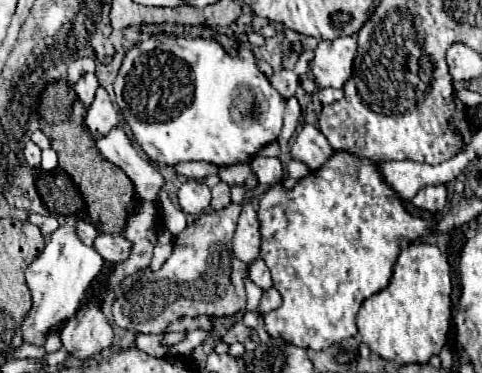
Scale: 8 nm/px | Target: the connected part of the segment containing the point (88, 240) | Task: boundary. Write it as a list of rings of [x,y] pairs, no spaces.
[[[82,220],[76,222],[76,236],[78,236],[86,246],[92,246],[96,234],[98,234],[98,230],[96,230],[92,224],[86,224],[86,222],[82,222]]]

